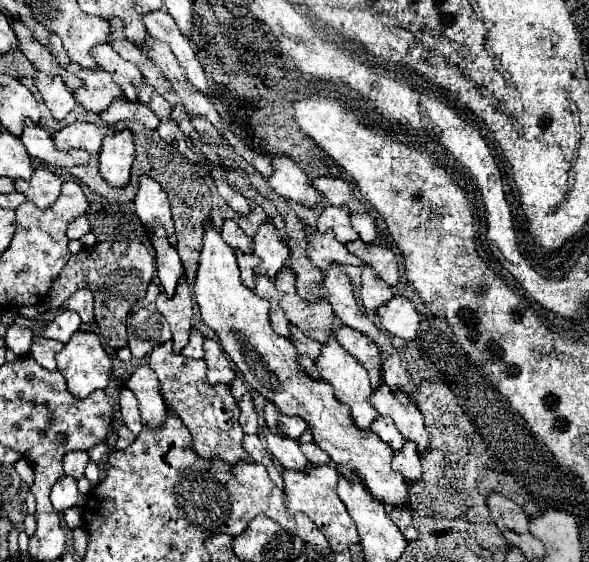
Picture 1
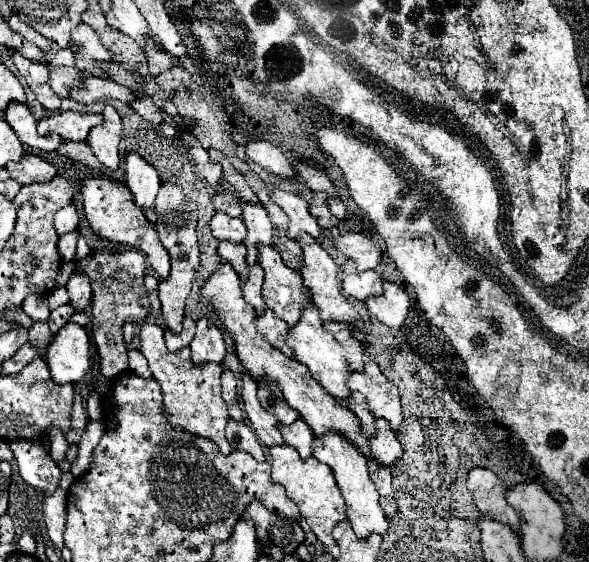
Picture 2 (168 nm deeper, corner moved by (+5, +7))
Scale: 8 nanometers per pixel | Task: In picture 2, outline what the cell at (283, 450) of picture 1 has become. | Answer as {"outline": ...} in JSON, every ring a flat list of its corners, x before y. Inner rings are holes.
{"outline":[[243,372,241,376,243,380,243,388,241,388,241,400,247,412,247,418,251,422,251,428,255,430,257,438,265,444,265,446,273,446,273,444,283,444,281,432,277,430,277,420,273,414,269,414,267,410,261,408,259,400,257,400,257,382,253,382,253,378,249,376,249,372]]}

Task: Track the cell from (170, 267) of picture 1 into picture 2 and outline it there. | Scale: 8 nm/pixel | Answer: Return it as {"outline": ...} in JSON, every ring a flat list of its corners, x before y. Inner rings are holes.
{"outline":[[89,176,81,182,81,196,83,196,83,214,95,234,99,234,101,238,105,238,113,244,123,244,123,246,141,250,151,260,151,266,159,278,165,280,169,276,169,270,171,270,169,256,167,256,163,244,159,242,155,228,149,224,149,220,145,218,141,208,135,206,133,196,123,182]]}

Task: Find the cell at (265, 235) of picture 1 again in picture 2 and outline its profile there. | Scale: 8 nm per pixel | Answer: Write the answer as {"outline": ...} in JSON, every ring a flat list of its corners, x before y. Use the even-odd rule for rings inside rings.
{"outline":[[241,202,241,208,243,208,241,220,245,222,245,228,247,228,247,238,243,240,243,244,247,246,247,262,255,264,257,262,257,246,273,244,273,228,271,228,269,216,261,204]]}

